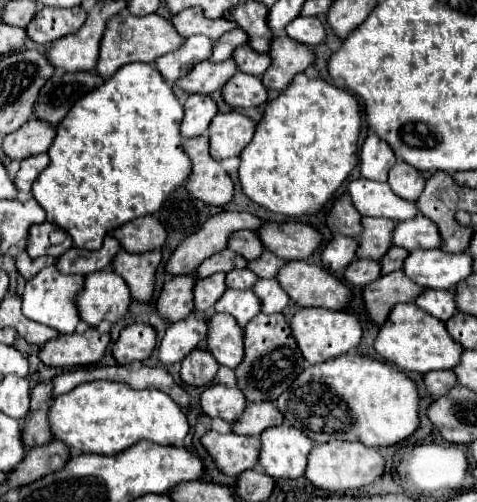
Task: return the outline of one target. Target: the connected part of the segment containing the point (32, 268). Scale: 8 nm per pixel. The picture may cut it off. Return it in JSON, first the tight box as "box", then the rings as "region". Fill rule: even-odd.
{"box":[17,251,55,279],"region":[[[21,251],[17,255],[17,271],[23,275],[23,279],[31,279],[35,277],[43,267],[53,265],[55,259],[53,257],[39,257],[39,259],[29,259],[29,255],[25,255],[25,251]]]}

